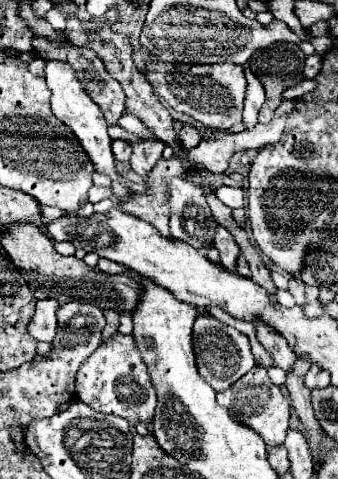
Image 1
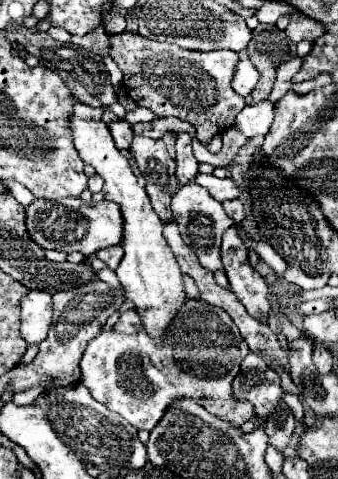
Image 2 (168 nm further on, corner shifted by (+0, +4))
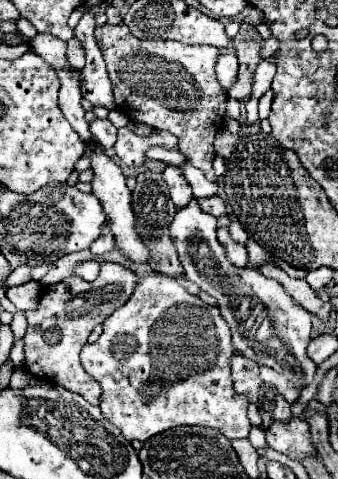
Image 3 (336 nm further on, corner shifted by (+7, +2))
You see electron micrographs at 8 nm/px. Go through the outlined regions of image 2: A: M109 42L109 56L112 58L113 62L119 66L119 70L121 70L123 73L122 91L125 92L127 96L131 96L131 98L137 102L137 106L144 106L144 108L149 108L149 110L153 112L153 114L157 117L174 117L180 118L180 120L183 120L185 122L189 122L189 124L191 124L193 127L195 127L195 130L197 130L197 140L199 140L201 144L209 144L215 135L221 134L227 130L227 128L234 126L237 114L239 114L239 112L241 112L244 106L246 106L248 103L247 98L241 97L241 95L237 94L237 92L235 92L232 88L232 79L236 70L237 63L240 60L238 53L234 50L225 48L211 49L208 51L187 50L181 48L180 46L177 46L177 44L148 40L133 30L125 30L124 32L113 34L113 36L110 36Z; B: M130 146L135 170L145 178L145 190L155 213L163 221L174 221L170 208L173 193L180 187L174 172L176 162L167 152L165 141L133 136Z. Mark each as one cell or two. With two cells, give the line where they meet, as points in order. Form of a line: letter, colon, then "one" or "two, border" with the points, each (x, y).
A: one
B: one

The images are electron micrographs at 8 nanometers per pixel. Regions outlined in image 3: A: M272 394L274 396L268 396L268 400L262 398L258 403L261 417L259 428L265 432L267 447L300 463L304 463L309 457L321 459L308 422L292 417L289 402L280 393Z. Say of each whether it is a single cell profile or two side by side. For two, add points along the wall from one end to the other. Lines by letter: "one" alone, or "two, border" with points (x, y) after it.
A: two, border (292, 417), (286, 422), (273, 424), (266, 432)

